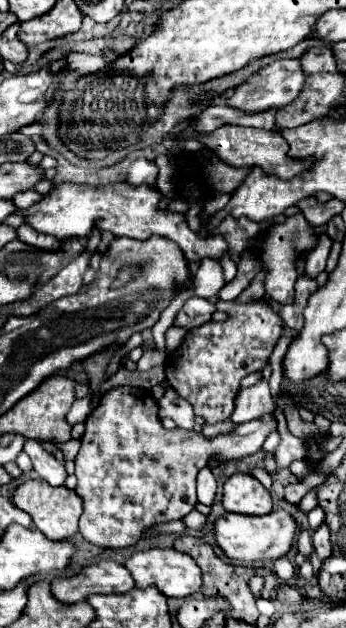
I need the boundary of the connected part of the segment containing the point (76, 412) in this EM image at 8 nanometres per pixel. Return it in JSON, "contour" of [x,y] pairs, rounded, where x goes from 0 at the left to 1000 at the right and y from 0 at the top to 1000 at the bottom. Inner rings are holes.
{"contour":[[[254,632],[237,635],[217,635],[202,654],[191,661],[191,669],[205,680],[225,672],[243,672],[251,662],[263,658],[269,648],[260,643]]]}

